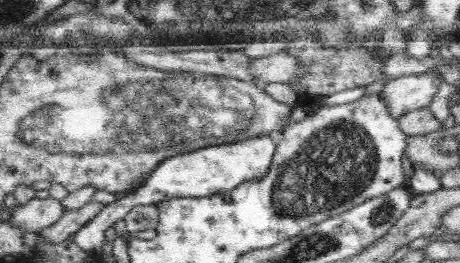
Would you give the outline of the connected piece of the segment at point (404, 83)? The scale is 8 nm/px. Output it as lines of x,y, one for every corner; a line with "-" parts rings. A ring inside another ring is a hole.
437,65
436,68
438,68
436,73
430,72
420,75
405,75
390,81
387,86
384,86
384,90
382,90
381,94
381,101
384,102
385,109
392,115
394,121
404,117
408,112
430,106
439,89
441,79
443,79
439,66

